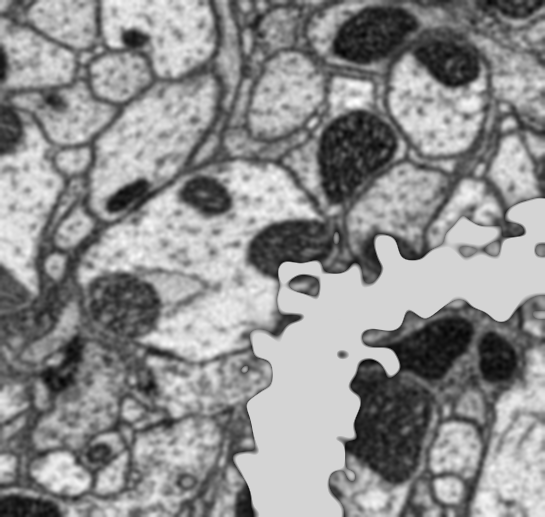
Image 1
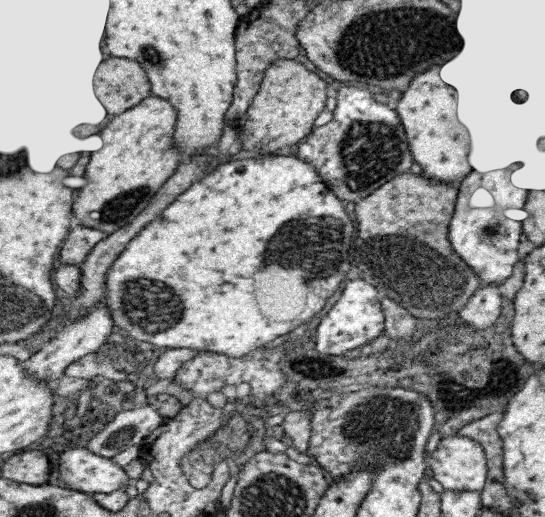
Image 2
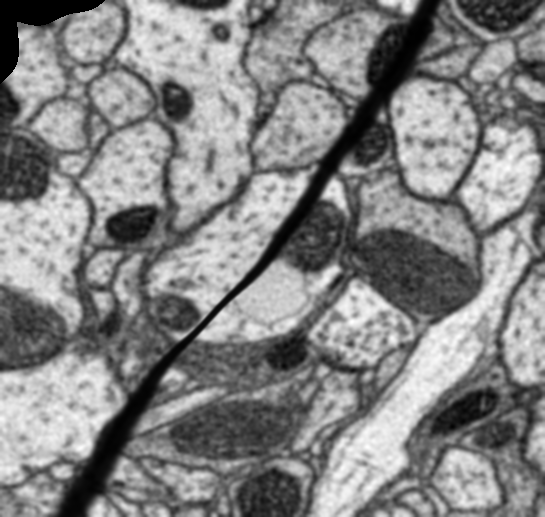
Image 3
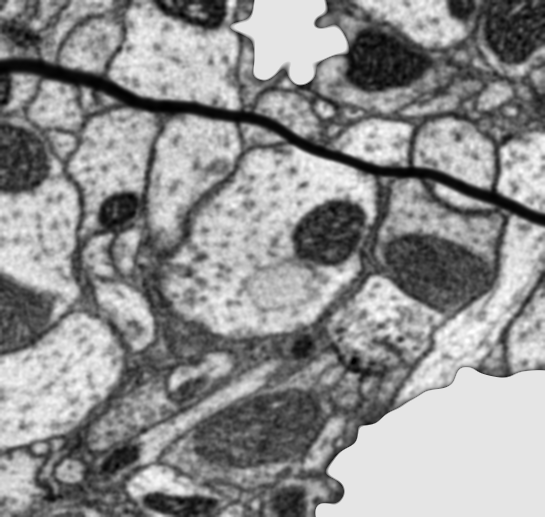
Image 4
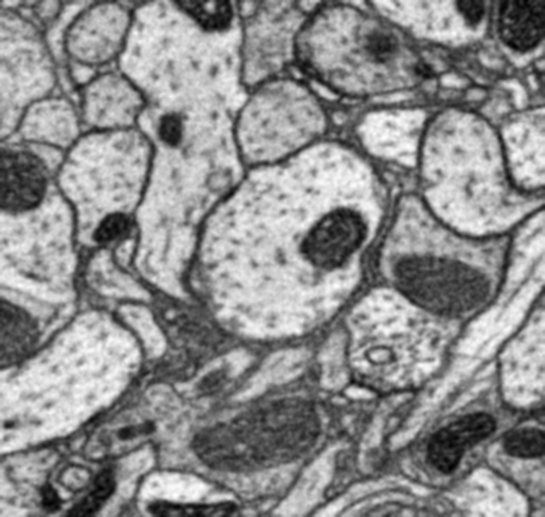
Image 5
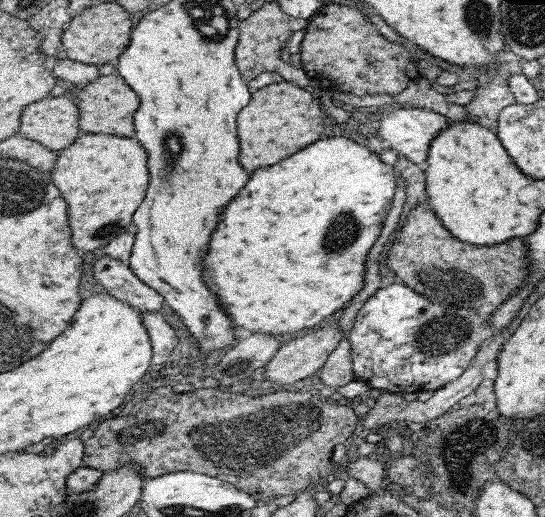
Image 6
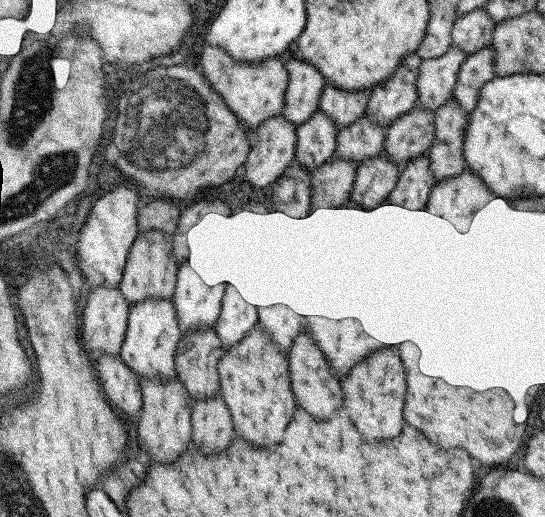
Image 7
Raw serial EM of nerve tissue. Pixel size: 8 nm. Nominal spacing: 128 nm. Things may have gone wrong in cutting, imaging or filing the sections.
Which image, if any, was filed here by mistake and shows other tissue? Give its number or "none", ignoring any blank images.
7

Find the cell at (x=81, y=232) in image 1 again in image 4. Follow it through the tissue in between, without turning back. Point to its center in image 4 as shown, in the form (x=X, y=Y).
(x=96, y=257)

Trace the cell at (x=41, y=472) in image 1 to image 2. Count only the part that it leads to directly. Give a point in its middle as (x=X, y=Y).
(x=82, y=471)

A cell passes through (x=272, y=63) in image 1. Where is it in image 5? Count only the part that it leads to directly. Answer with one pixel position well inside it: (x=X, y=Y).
(x=269, y=131)

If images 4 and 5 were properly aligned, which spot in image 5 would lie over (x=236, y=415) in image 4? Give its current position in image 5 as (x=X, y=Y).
(x=234, y=423)

